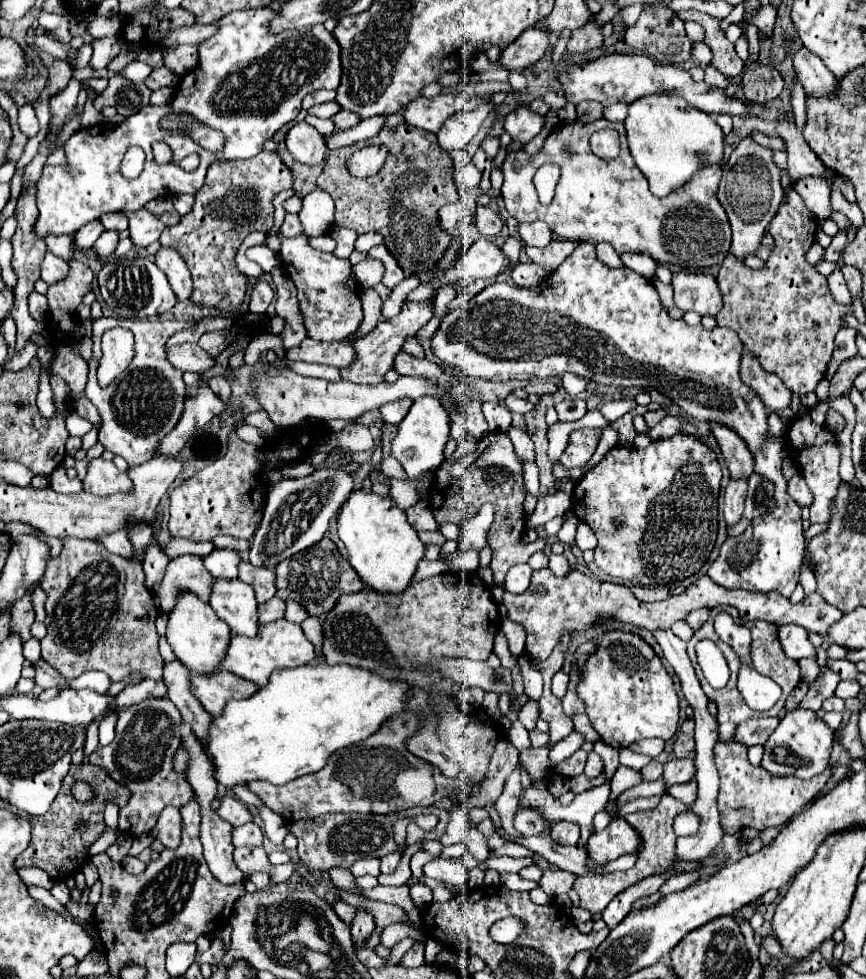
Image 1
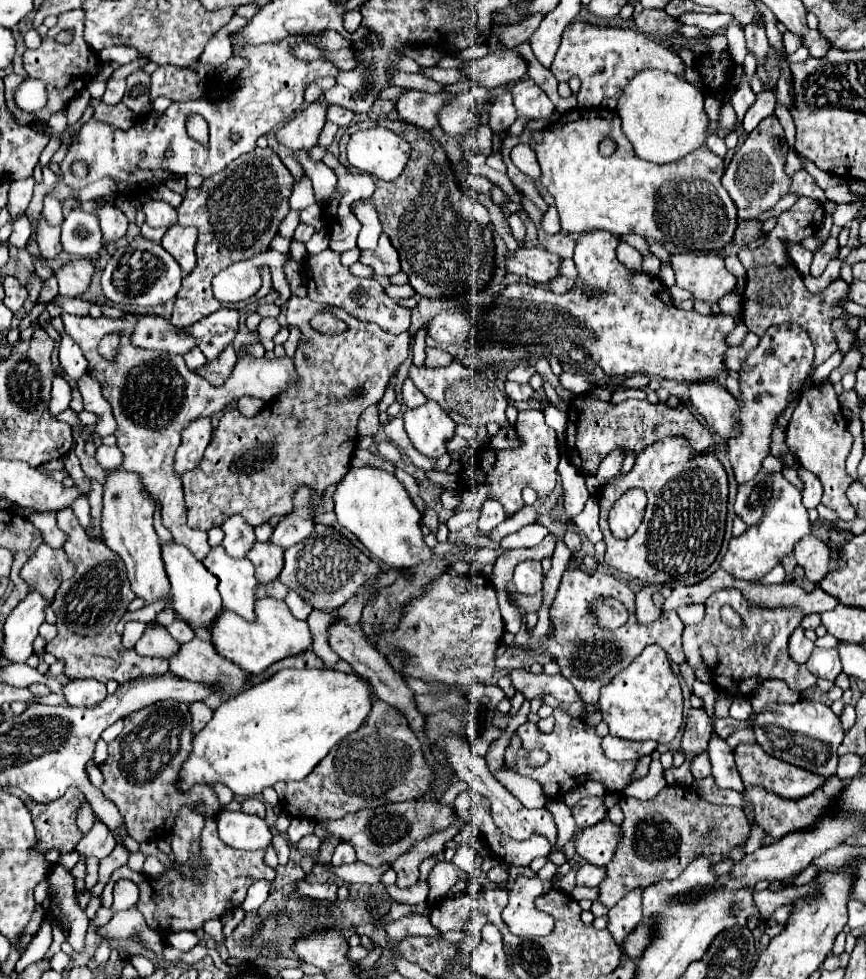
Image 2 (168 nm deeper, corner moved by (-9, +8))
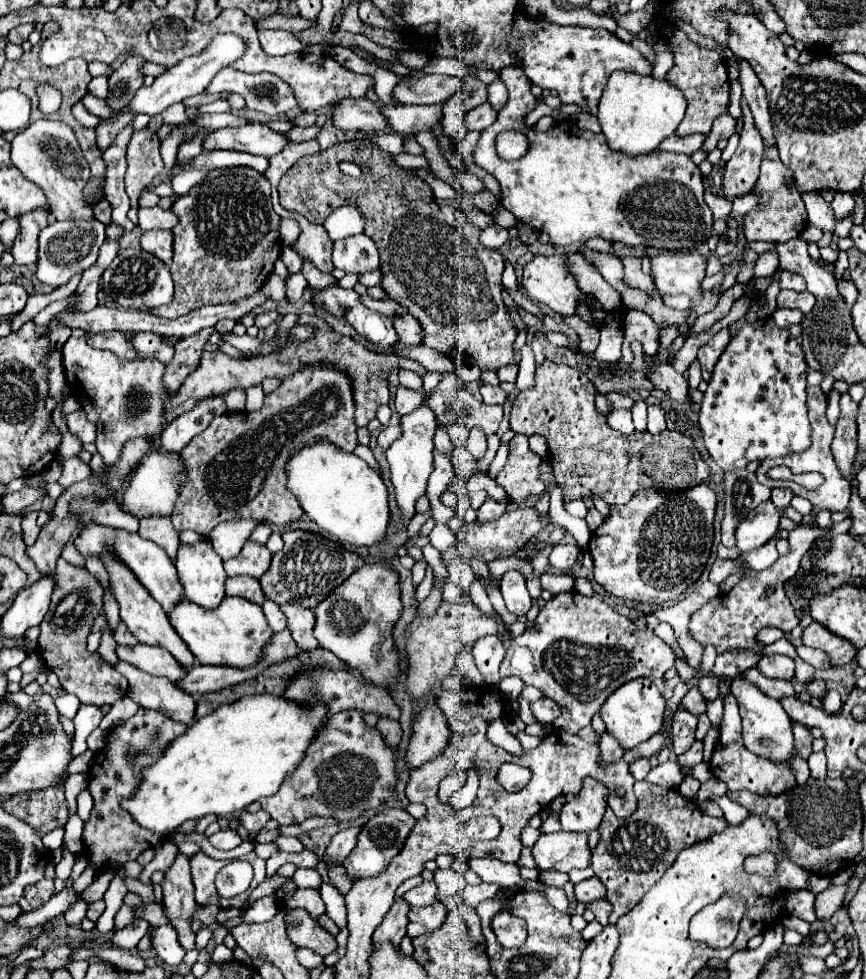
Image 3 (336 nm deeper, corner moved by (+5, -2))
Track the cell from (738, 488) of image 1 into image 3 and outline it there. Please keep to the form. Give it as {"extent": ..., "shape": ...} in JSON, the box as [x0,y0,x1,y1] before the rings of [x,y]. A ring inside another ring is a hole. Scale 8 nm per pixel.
{"extent":[699,319,809,473],"shape":[[[769,319],[745,325],[727,345],[705,391],[699,425],[715,463],[733,473],[765,457],[785,457],[809,447],[805,407],[807,363],[797,339]]]}

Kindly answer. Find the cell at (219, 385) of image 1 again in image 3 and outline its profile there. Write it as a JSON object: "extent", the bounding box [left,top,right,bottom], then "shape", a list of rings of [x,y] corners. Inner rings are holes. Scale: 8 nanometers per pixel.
{"extent":[165,327,215,391],"shape":[[[215,327],[201,329],[197,335],[181,339],[175,345],[175,357],[165,371],[165,387],[177,391],[183,385],[183,381],[189,377],[189,373],[193,373],[199,367],[199,359],[205,351],[211,333],[215,333]]]}

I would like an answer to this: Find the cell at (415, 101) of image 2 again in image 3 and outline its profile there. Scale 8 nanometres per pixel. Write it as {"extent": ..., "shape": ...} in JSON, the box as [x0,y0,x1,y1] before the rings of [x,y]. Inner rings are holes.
{"extent":[333,99,389,133],"shape":[[[343,99],[335,103],[333,123],[341,129],[357,129],[367,133],[383,133],[389,129],[383,111],[369,99]]]}

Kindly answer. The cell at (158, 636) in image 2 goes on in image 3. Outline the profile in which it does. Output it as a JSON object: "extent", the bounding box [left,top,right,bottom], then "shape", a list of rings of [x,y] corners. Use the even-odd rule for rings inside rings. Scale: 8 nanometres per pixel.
{"extent":[115,623,139,645],"shape":[[[121,623],[121,625],[117,627],[117,631],[115,631],[115,641],[117,641],[119,645],[137,645],[137,643],[139,643],[137,637],[133,637],[133,635],[125,629],[123,623]]]}

